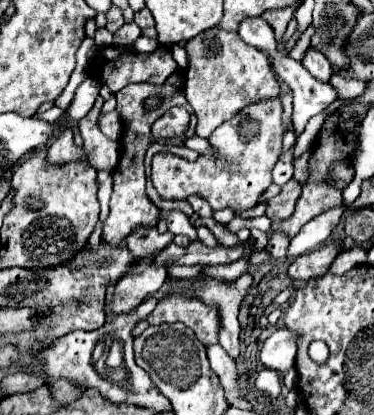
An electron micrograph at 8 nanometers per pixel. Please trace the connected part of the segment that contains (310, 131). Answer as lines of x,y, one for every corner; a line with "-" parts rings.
323,110
321,114
313,116
313,118
307,122
303,134
297,138
297,144
295,144
295,156
297,156
297,154
303,154
303,152
309,148
309,144
317,138
317,134
319,134
321,126
325,124
325,118
329,118
329,114
331,114
329,110

